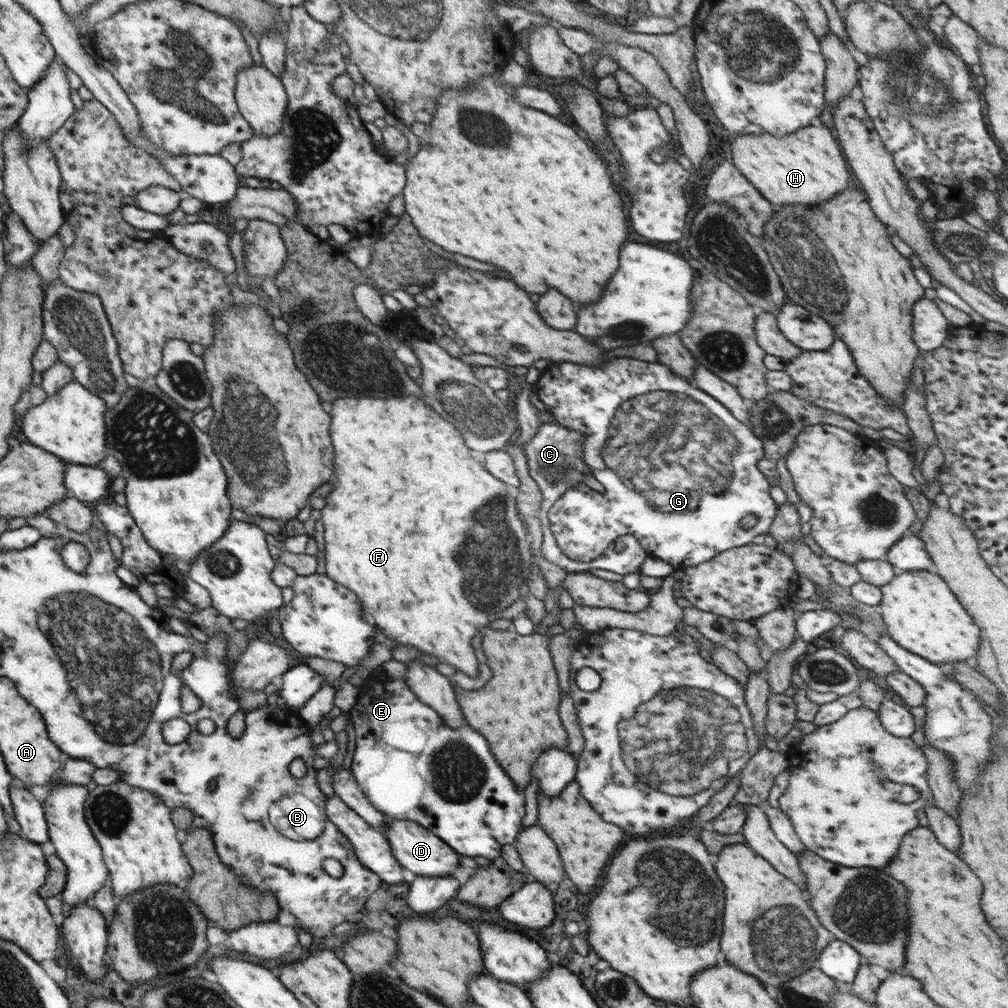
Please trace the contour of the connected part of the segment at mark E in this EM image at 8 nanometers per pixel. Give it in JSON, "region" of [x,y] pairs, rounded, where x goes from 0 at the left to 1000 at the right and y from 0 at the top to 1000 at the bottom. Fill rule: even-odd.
{"region":[[[379,660],[374,661],[368,667],[367,675],[363,675],[358,684],[359,690],[356,690],[349,704],[345,706],[347,724],[348,727],[351,727],[352,738],[348,741],[344,761],[348,764],[349,769],[351,769],[353,777],[355,777],[359,785],[361,785],[363,792],[373,803],[377,803],[379,807],[384,809],[386,813],[407,813],[408,815],[417,817],[417,819],[421,821],[425,821],[425,823],[428,823],[435,831],[438,831],[442,837],[446,838],[454,847],[467,849],[468,851],[478,849],[478,851],[484,851],[486,854],[495,851],[497,849],[498,839],[500,839],[500,837],[510,837],[513,832],[522,803],[520,800],[520,785],[506,774],[506,770],[504,770],[504,768],[498,764],[498,760],[492,756],[490,748],[488,748],[486,742],[484,742],[484,736],[482,736],[474,726],[470,726],[466,720],[462,720],[462,717],[460,720],[456,720],[456,722],[446,722],[446,720],[442,720],[439,712],[433,704],[427,702],[427,700],[421,698],[421,696],[415,695],[415,692],[407,686],[407,682],[399,673],[390,674],[386,672],[383,665],[379,663]]]}

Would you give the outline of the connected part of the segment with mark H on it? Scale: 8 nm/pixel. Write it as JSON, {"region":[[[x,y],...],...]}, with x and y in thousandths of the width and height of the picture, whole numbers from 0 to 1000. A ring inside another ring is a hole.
{"region":[[[818,124],[800,125],[776,137],[766,133],[725,134],[724,151],[730,167],[768,204],[815,204],[846,184],[834,145]]]}

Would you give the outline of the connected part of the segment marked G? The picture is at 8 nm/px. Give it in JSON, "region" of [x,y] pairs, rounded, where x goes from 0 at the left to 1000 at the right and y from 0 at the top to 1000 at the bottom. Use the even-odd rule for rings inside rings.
{"region":[[[611,354],[611,357],[607,357],[605,361],[601,359],[599,365],[585,362],[577,363],[577,361],[563,359],[547,360],[538,367],[534,377],[529,381],[529,388],[541,401],[544,408],[550,412],[555,423],[580,432],[580,435],[577,436],[579,459],[587,464],[586,470],[601,485],[601,488],[595,489],[575,478],[548,500],[544,511],[546,524],[553,536],[553,542],[563,555],[573,558],[589,557],[599,551],[604,540],[613,532],[627,531],[634,536],[638,546],[644,553],[663,558],[669,563],[679,564],[681,562],[690,562],[690,560],[708,555],[712,550],[724,547],[726,544],[739,542],[746,538],[748,532],[752,532],[752,530],[760,531],[763,528],[764,521],[769,515],[774,502],[764,492],[765,479],[752,465],[752,457],[759,453],[756,437],[748,432],[743,423],[728,415],[722,405],[712,399],[710,395],[700,391],[683,376],[669,371],[663,363],[653,359],[649,360],[622,354]],[[742,510],[750,512],[752,517],[746,524],[740,525],[734,521],[734,516]]]}

